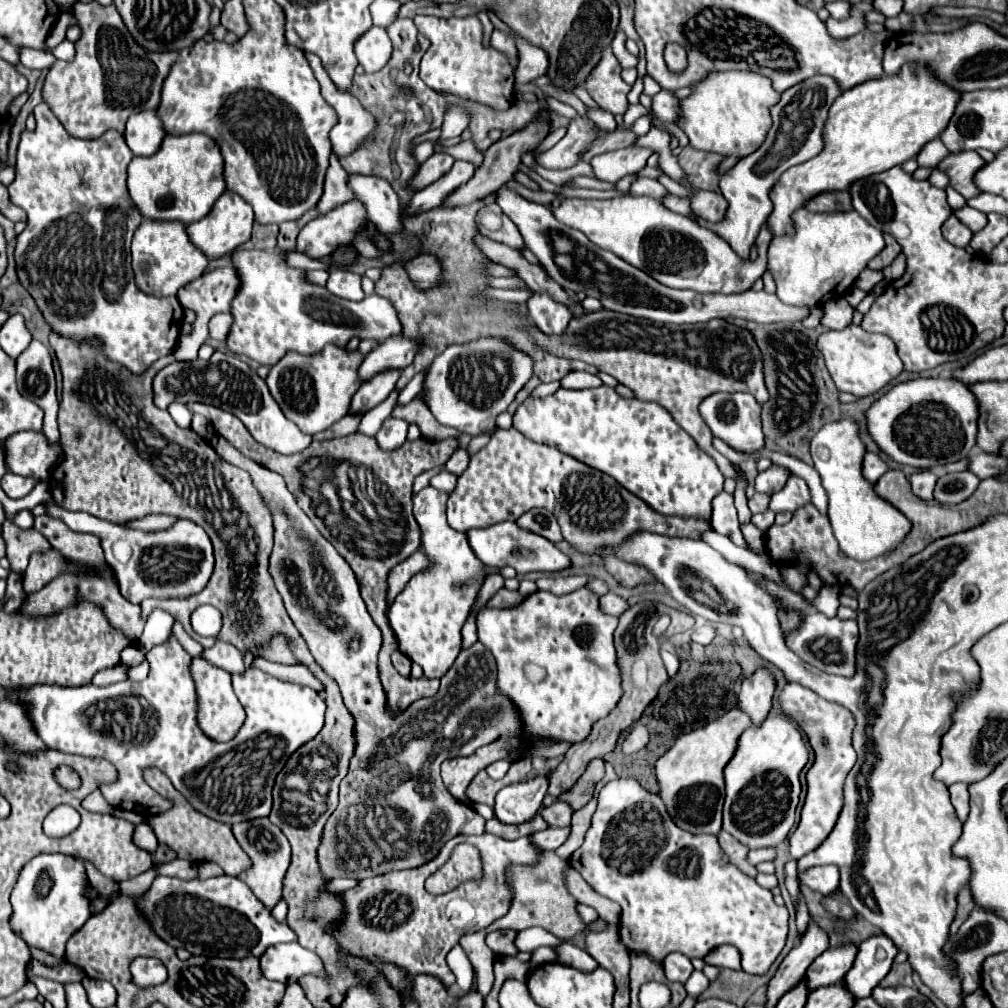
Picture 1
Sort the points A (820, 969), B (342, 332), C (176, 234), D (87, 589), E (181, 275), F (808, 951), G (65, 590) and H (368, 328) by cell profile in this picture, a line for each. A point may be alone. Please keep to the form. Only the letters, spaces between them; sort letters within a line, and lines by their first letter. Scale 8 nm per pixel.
A
B H
C E
D G
F

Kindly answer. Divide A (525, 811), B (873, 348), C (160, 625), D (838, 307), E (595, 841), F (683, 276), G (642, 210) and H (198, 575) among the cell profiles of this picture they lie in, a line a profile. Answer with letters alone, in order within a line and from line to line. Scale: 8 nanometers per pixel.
A
B
C
D
E
F G
H

